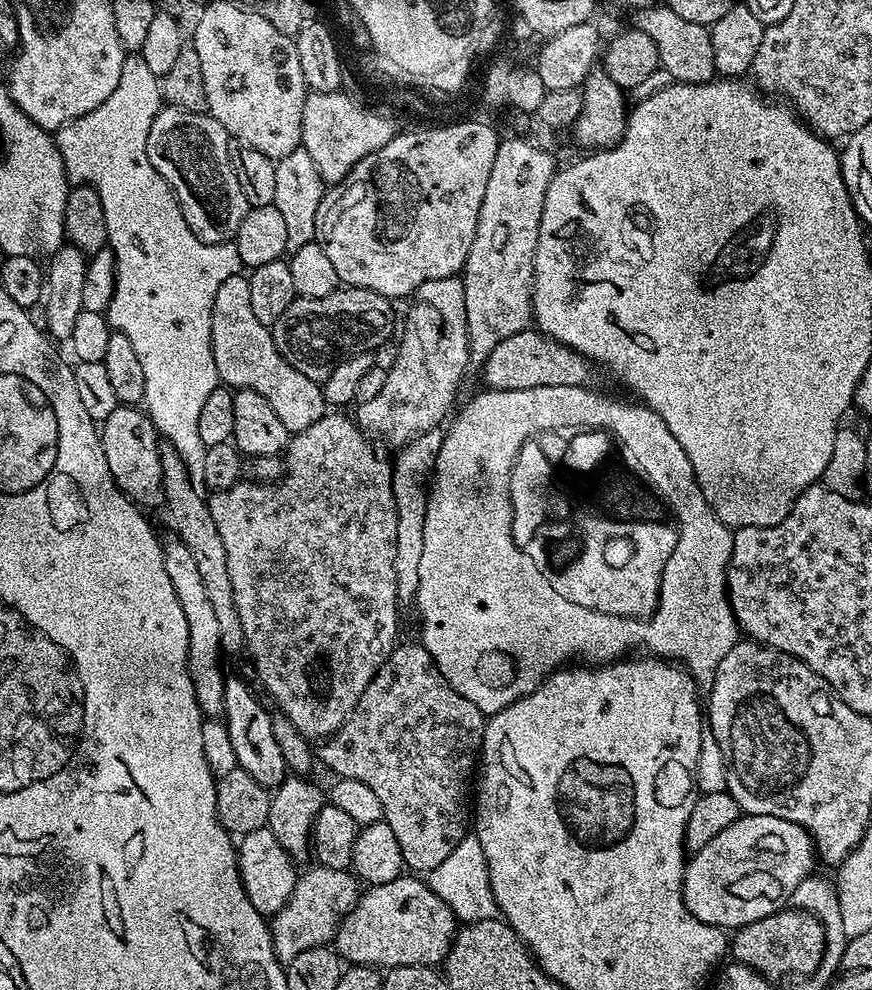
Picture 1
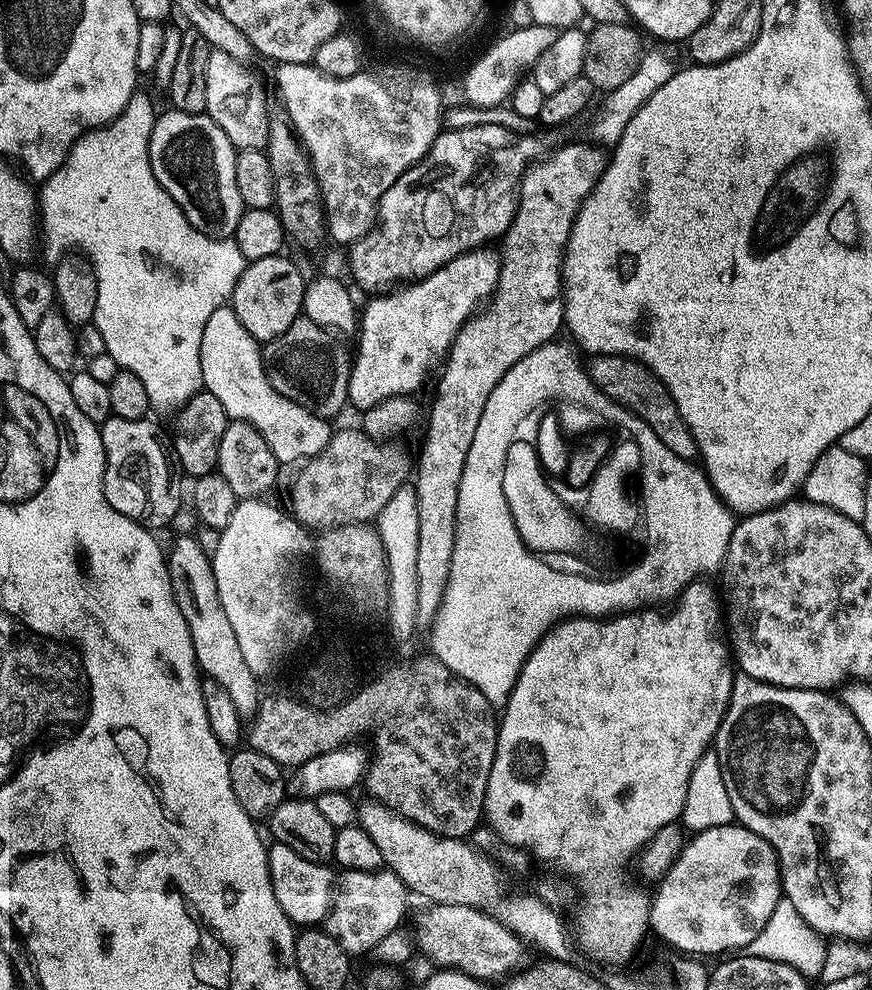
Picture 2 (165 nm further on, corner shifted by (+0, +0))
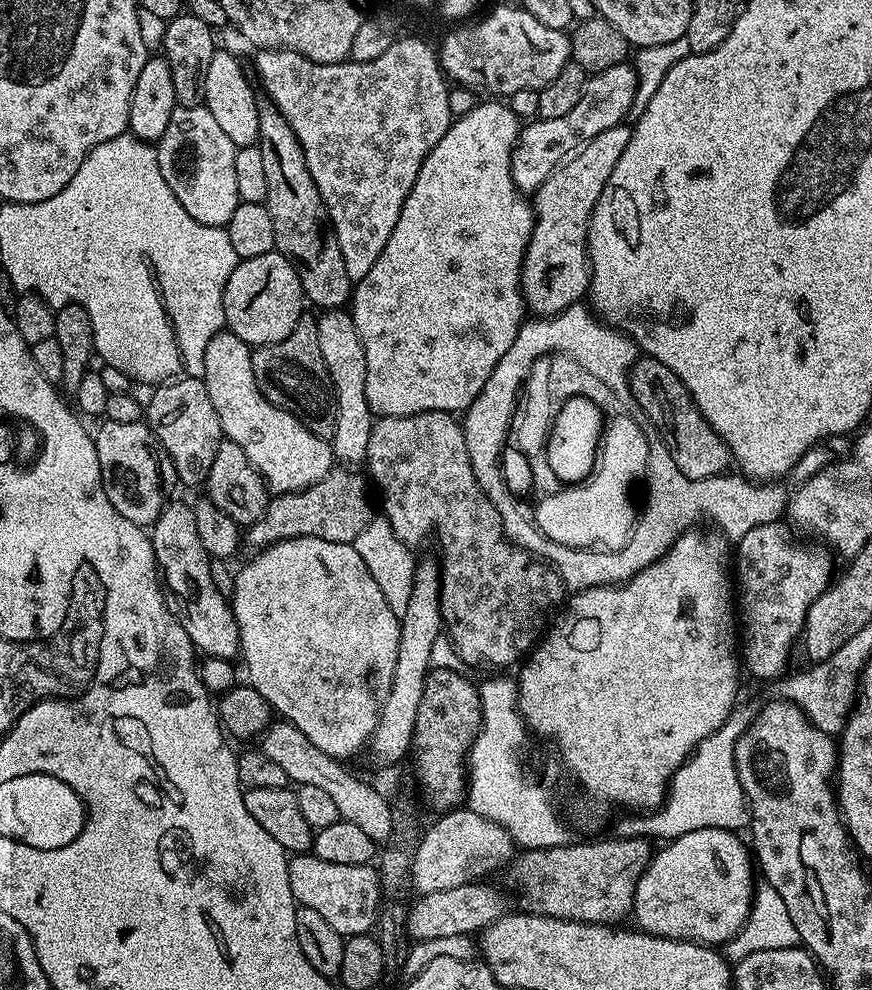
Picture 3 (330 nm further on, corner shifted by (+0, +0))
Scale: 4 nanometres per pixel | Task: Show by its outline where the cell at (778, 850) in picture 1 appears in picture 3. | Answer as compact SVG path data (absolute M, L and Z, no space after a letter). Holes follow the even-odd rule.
M710 828L710 829L694 830L693 833L684 834L682 835L682 837L678 837L676 839L671 839L667 841L667 843L663 845L663 847L665 848L662 849L661 852L659 849L659 851L657 851L655 855L653 855L652 860L648 864L647 870L645 870L645 872L642 874L642 878L640 879L640 881L638 882L638 886L636 887L636 902L634 905L634 917L636 916L637 922L640 923L637 925L639 925L639 927L643 929L643 931L648 932L652 936L665 936L666 938L670 938L671 940L688 940L692 944L707 944L709 946L723 946L727 944L728 941L735 938L736 935L743 930L744 923L748 920L748 915L752 910L752 898L754 895L754 879L752 880L752 868L754 872L754 860L753 860L753 857L750 855L749 849L746 847L746 844L745 844L746 849L744 849L744 844L742 841L739 840L738 837L740 836L737 835L735 831L728 831L726 829L720 829L720 828Z

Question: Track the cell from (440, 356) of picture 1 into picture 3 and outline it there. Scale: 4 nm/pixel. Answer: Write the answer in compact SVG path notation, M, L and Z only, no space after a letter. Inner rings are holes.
M340 466L327 472L317 484L311 484L302 492L273 495L260 521L247 529L247 543L249 540L256 550L277 544L279 540L299 536L313 536L326 542L353 543L374 517L372 504L368 501L368 488L364 485L363 478L356 472L359 471Z

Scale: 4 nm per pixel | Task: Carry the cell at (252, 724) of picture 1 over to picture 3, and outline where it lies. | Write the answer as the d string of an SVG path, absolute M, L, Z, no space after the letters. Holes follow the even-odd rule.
M169 503L160 512L156 523L151 525L150 535L164 589L164 601L170 614L178 618L182 630L186 630L192 639L192 647L205 657L235 661L240 656L238 622L232 613L231 603L226 599L225 593L224 596L220 593L220 588L212 577L212 568L208 565L210 557L202 546L202 538L198 538L191 507L187 503Z

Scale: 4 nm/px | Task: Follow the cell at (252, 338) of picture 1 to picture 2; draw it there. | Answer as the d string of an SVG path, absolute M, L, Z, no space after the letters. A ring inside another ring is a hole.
M231 306L219 308L210 314L206 330L202 330L200 361L203 391L214 394L214 398L222 402L222 410L226 410L228 417L245 420L254 426L266 438L266 444L281 465L288 466L295 460L307 462L330 442L334 428L328 425L331 423L325 417L278 394L264 368L261 341L255 340L250 330L238 322L238 314L234 314Z

